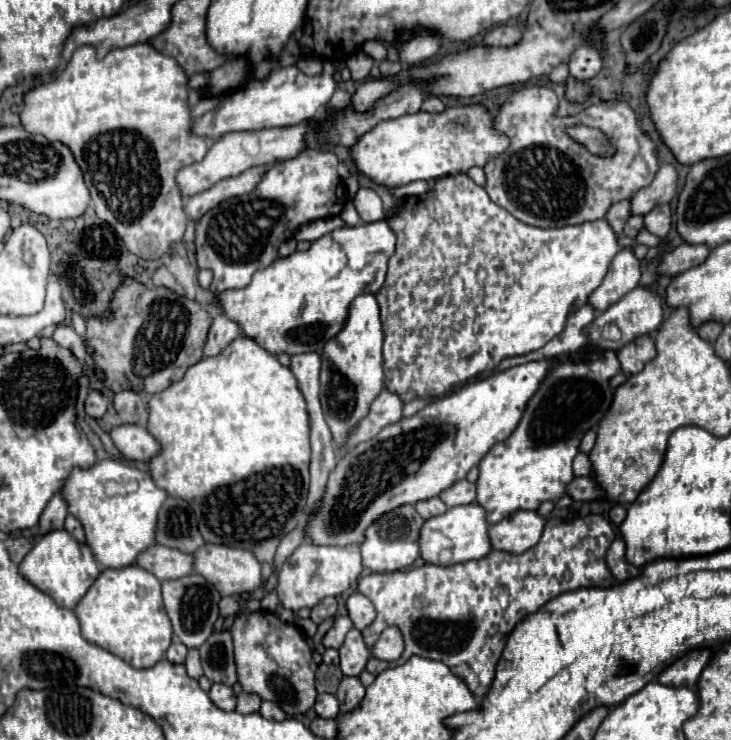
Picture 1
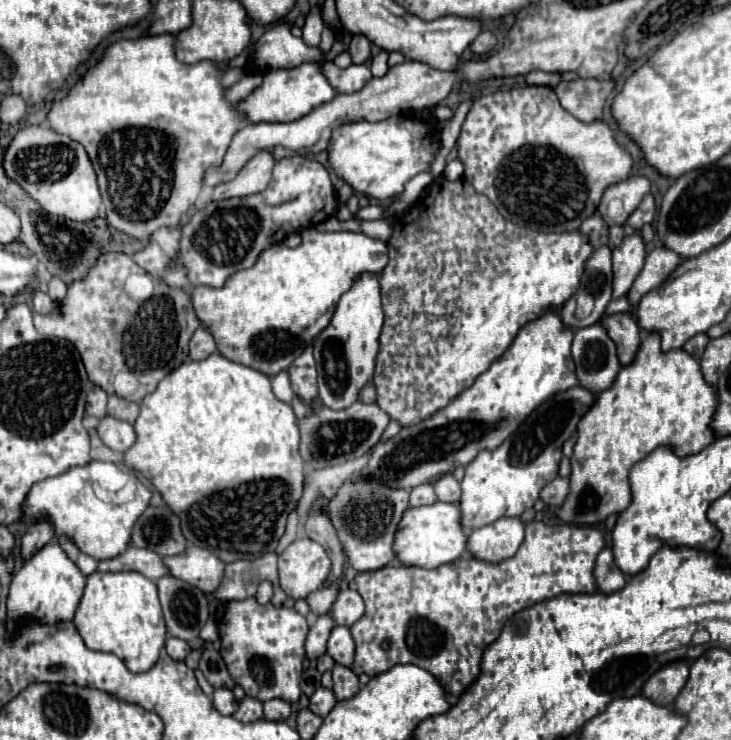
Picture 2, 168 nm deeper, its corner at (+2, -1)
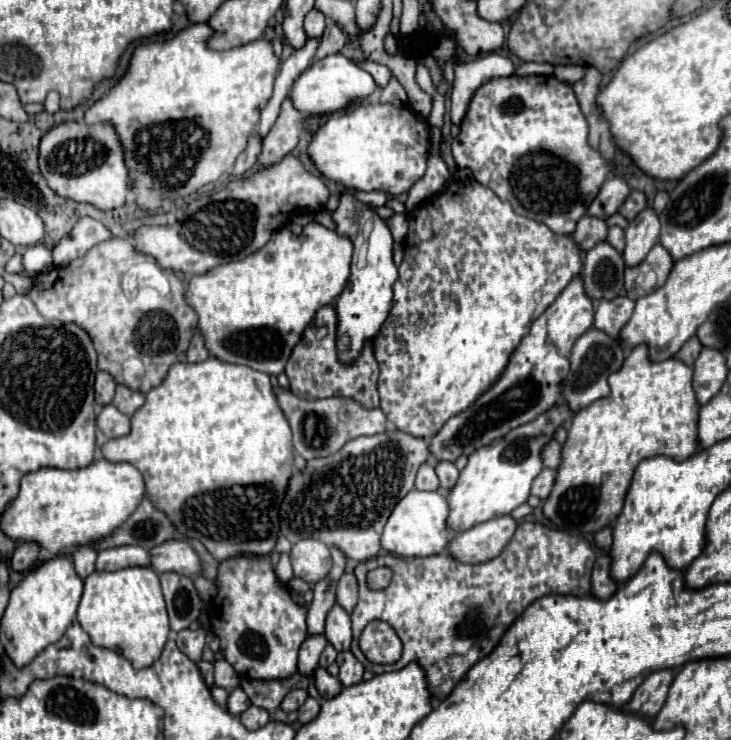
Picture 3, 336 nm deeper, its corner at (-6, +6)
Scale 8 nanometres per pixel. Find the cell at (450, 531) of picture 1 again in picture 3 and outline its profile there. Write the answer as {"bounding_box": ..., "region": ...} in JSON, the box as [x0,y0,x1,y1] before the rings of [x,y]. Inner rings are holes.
{"bounding_box":[382,490,450,556],"region":[[[410,490],[396,506],[394,512],[390,512],[386,528],[382,530],[382,548],[398,554],[398,556],[432,556],[446,552],[450,532],[446,528],[446,516],[448,516],[448,500],[440,496],[438,492],[422,492],[422,490]]]}

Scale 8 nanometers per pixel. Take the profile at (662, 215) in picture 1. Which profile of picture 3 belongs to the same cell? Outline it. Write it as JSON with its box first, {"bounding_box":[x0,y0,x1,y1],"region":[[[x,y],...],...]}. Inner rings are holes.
{"bounding_box":[618,190,648,220],"region":[[[634,190],[634,192],[630,192],[630,200],[626,200],[626,204],[622,204],[622,208],[620,208],[618,212],[620,212],[624,218],[634,220],[646,206],[648,206],[648,204],[646,204],[646,196],[644,196],[642,192]]]}

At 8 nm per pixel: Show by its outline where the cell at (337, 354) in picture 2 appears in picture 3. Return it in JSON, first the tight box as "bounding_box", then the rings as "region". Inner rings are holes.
{"bounding_box":[332,190,398,364],"region":[[[354,190],[340,192],[340,204],[332,212],[332,220],[336,224],[338,236],[346,236],[354,244],[352,262],[350,262],[350,276],[346,282],[346,288],[336,300],[336,312],[338,312],[338,358],[344,364],[350,364],[360,356],[362,346],[368,340],[374,340],[378,334],[382,322],[388,318],[388,312],[392,308],[392,286],[398,278],[398,268],[394,264],[392,254],[392,234],[386,222],[374,212],[374,208],[366,202],[360,202],[354,198]]]}

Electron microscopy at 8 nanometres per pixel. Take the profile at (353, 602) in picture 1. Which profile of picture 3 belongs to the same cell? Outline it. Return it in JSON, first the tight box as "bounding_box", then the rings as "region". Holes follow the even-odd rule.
{"bounding_box":[336,572,358,614],"region":[[[344,572],[336,586],[336,602],[350,614],[354,610],[354,604],[358,602],[358,582],[354,574]]]}

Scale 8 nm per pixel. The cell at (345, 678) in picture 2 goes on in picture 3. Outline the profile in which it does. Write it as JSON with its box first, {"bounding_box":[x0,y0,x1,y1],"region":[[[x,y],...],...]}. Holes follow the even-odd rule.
{"bounding_box":[336,652,364,686],"region":[[[340,652],[336,658],[338,666],[340,666],[340,682],[342,686],[352,686],[358,684],[362,680],[364,674],[364,666],[354,658],[352,652]]]}

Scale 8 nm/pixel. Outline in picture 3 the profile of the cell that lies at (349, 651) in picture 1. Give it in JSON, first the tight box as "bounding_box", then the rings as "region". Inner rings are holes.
{"bounding_box":[324,604,352,650],"region":[[[334,604],[334,608],[328,612],[326,616],[326,628],[324,628],[324,636],[326,640],[338,650],[350,650],[350,642],[352,642],[352,628],[350,628],[350,616],[338,606]]]}

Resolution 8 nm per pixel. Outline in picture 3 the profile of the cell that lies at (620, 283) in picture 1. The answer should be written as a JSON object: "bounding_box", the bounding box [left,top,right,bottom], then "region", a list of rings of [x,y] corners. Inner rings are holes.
{"bounding_box":[624,208,660,266],"region":[[[652,208],[642,210],[626,228],[626,250],[624,250],[624,262],[626,266],[640,264],[650,248],[658,244],[660,234],[660,222],[658,214]]]}

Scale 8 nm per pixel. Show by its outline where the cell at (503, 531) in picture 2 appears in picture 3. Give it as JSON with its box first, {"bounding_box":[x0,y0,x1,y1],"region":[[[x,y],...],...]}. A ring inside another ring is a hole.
{"bounding_box":[448,516,516,564],"region":[[[498,516],[456,534],[448,544],[448,554],[466,564],[480,564],[498,556],[514,532],[516,522],[512,516]]]}

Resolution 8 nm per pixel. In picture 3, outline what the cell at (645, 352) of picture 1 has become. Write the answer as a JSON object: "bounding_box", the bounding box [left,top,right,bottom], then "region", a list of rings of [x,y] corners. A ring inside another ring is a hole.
{"bounding_box":[594,296,634,338],"region":[[[616,296],[612,300],[598,300],[596,314],[594,314],[594,328],[606,332],[608,336],[616,338],[622,326],[630,320],[634,312],[634,300],[628,296]]]}

